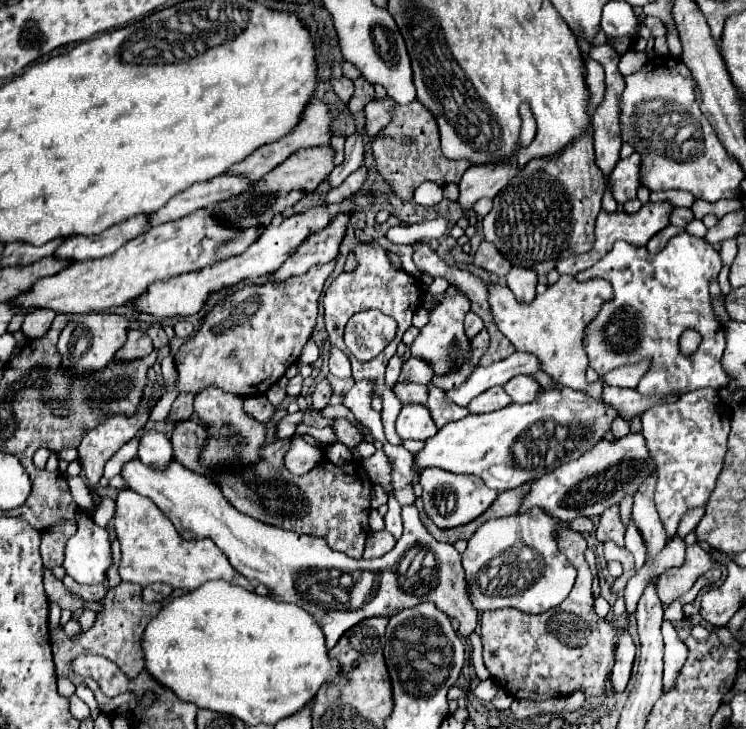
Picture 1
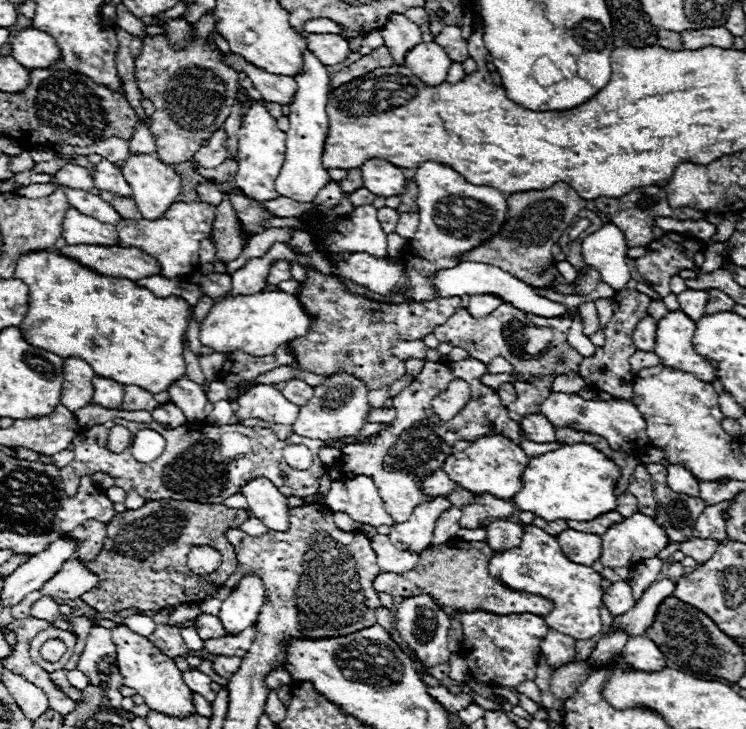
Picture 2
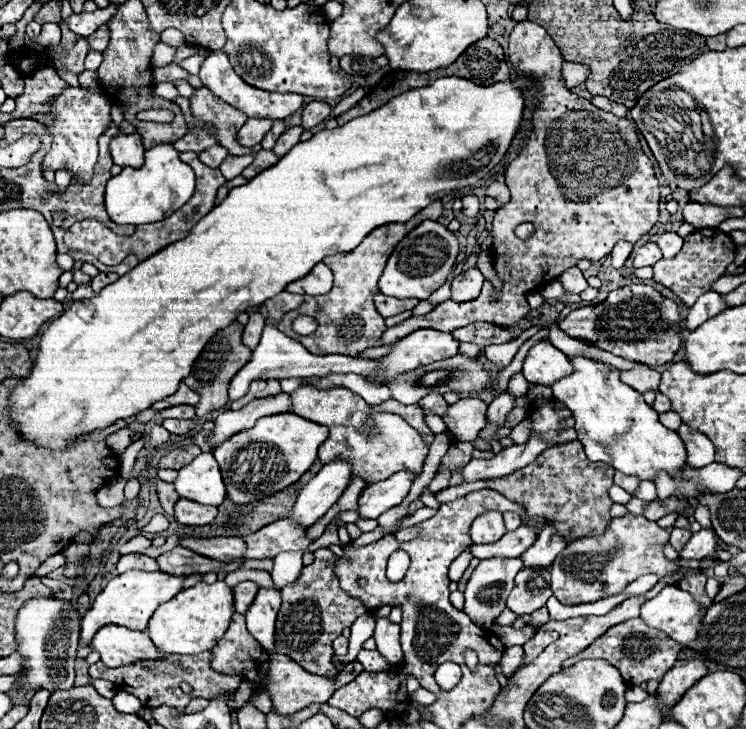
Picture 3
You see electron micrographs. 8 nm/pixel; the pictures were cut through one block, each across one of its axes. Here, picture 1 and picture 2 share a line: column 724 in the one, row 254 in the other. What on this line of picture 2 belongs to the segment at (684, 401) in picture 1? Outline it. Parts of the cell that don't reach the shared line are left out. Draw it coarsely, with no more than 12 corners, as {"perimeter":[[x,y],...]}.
{"perimeter":[[440,162],[416,168],[420,230],[408,242],[422,274],[452,268],[506,220],[506,196]]}

